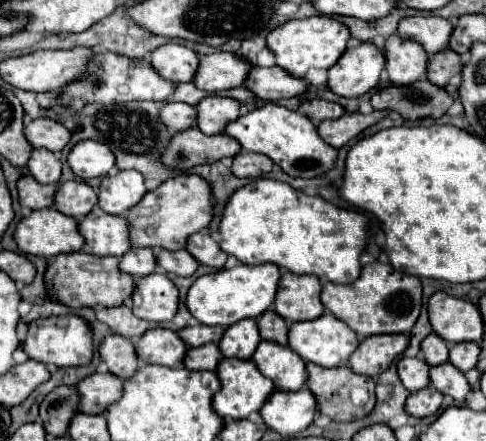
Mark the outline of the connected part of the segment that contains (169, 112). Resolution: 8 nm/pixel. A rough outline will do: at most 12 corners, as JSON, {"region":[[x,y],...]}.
{"region":[[169,102],[161,122],[171,134],[197,124],[195,106]]}

